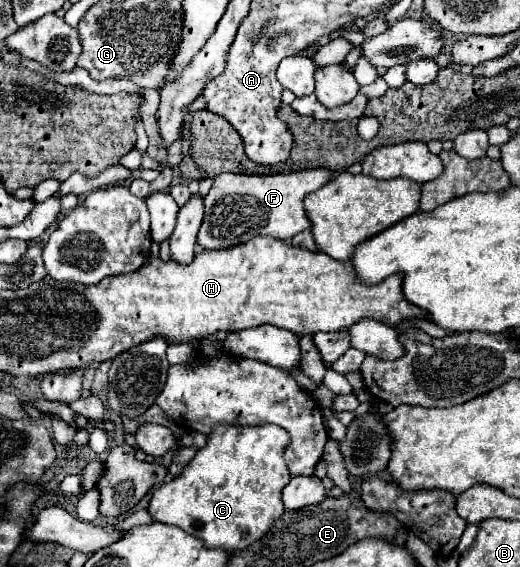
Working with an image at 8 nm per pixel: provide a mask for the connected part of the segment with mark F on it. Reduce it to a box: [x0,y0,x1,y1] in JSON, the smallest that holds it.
[198,168,334,250]

